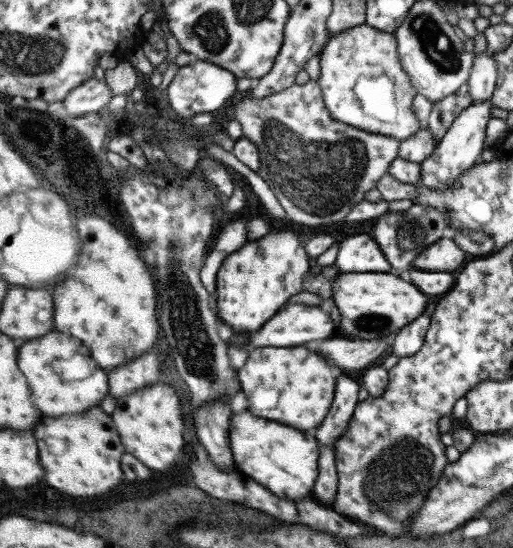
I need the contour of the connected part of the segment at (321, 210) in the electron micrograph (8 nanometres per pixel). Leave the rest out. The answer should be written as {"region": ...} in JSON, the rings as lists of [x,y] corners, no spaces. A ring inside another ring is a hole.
{"region":[[[310,79],[305,84],[296,84],[266,98],[242,95],[234,106],[233,116],[240,121],[244,138],[252,140],[259,148],[260,176],[275,192],[287,216],[300,225],[324,226],[344,220],[350,210],[366,198],[367,192],[378,187],[400,156],[401,141],[398,138],[372,134],[352,124],[336,121],[327,108],[319,80]]]}

